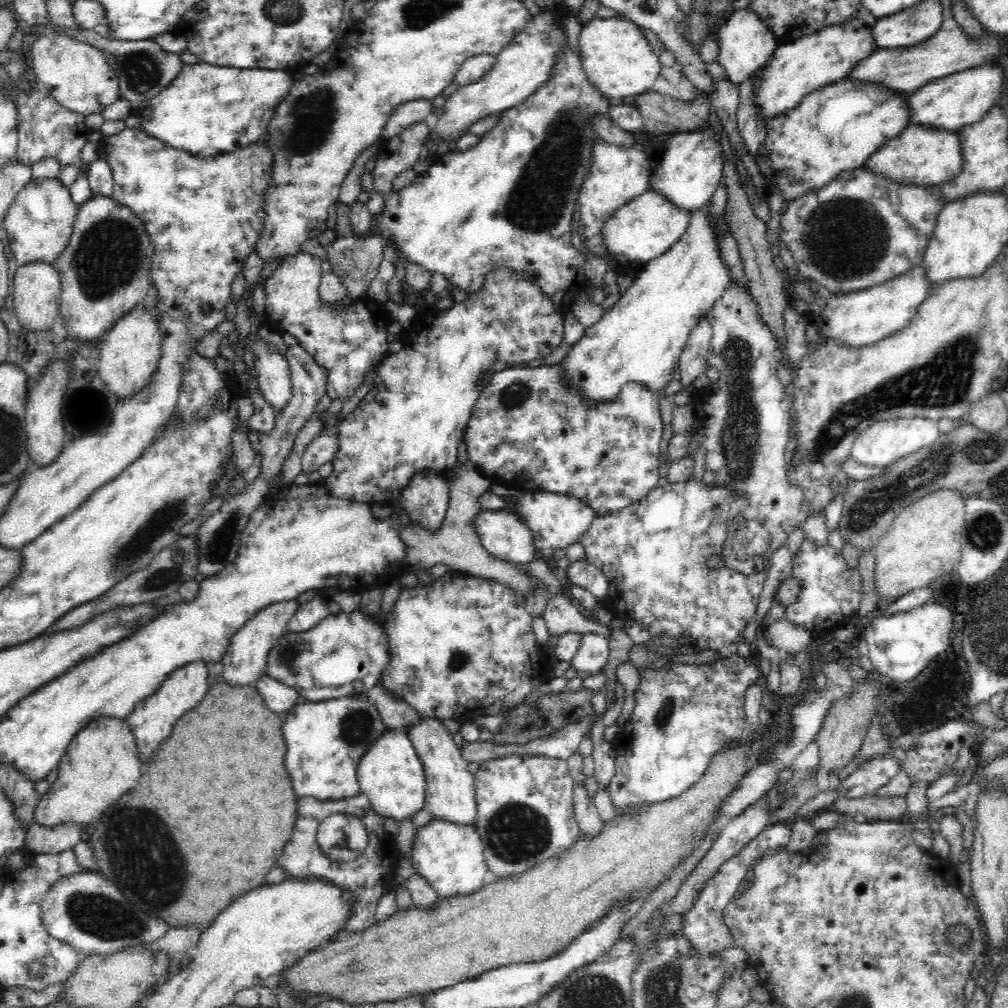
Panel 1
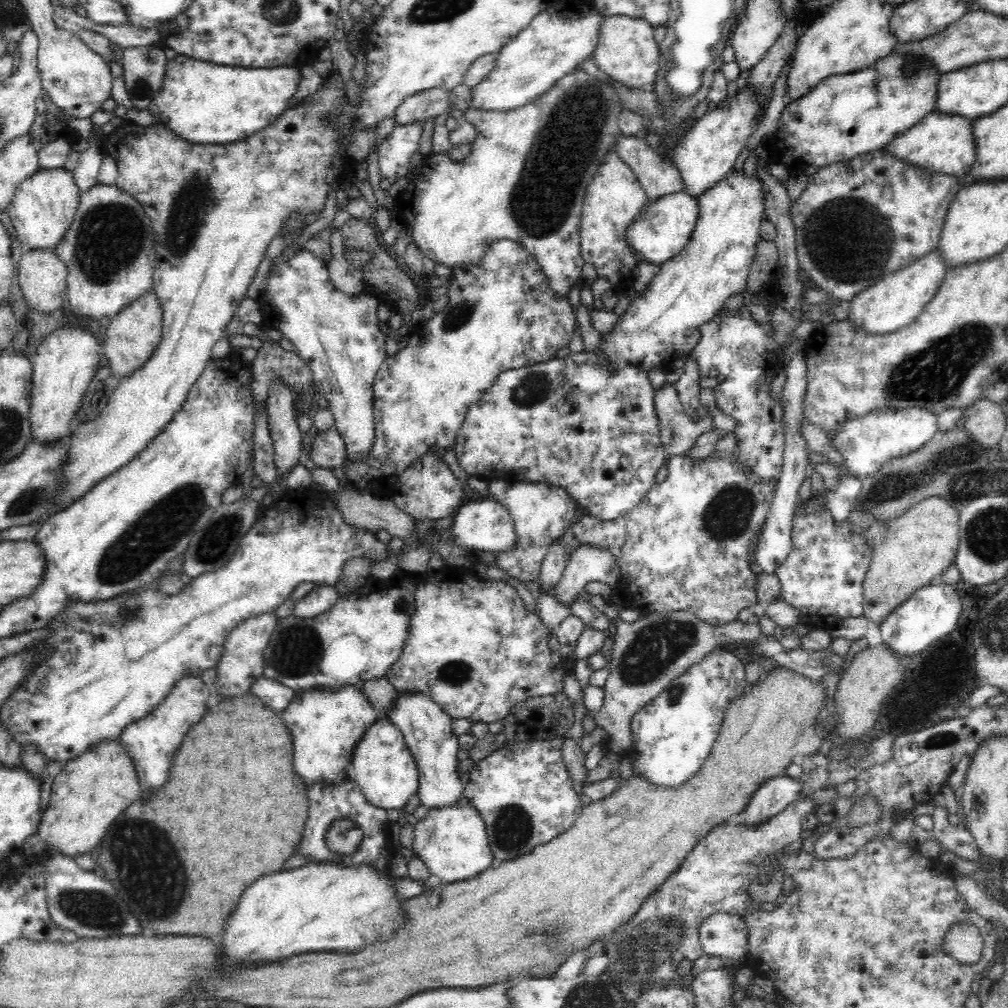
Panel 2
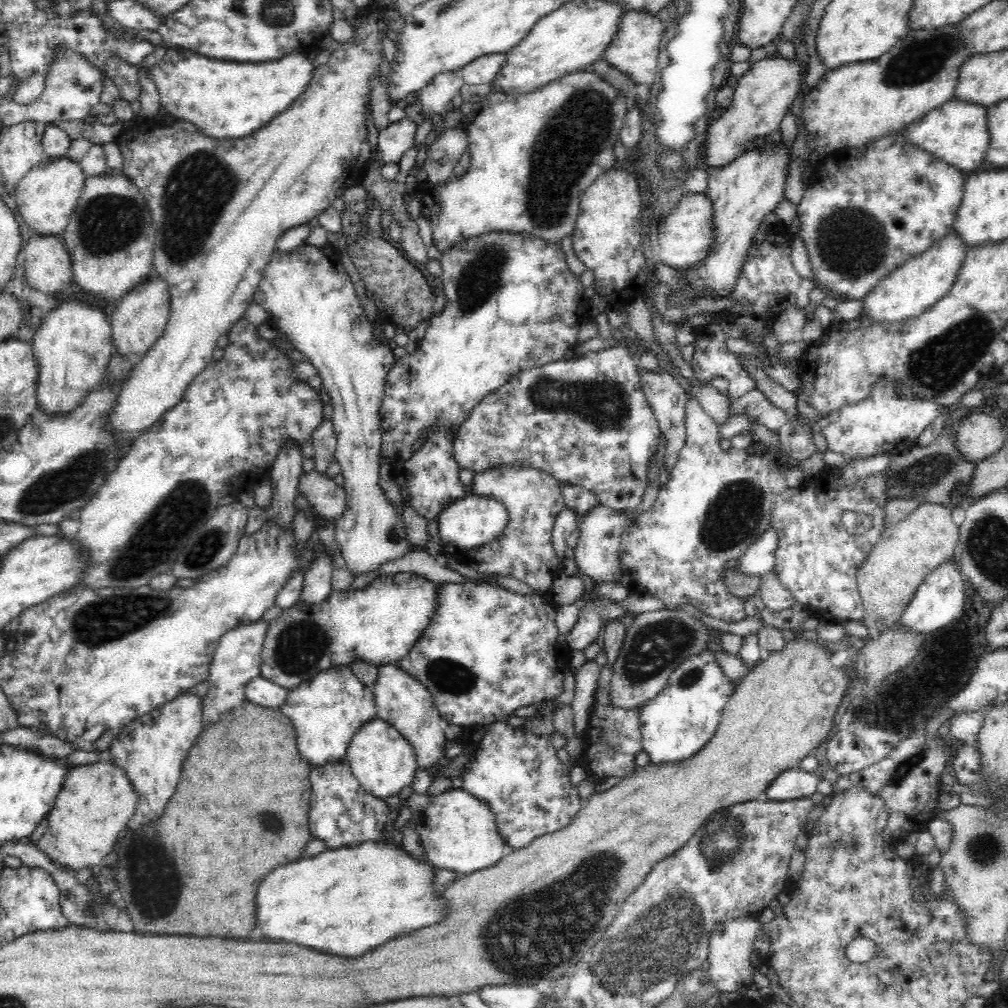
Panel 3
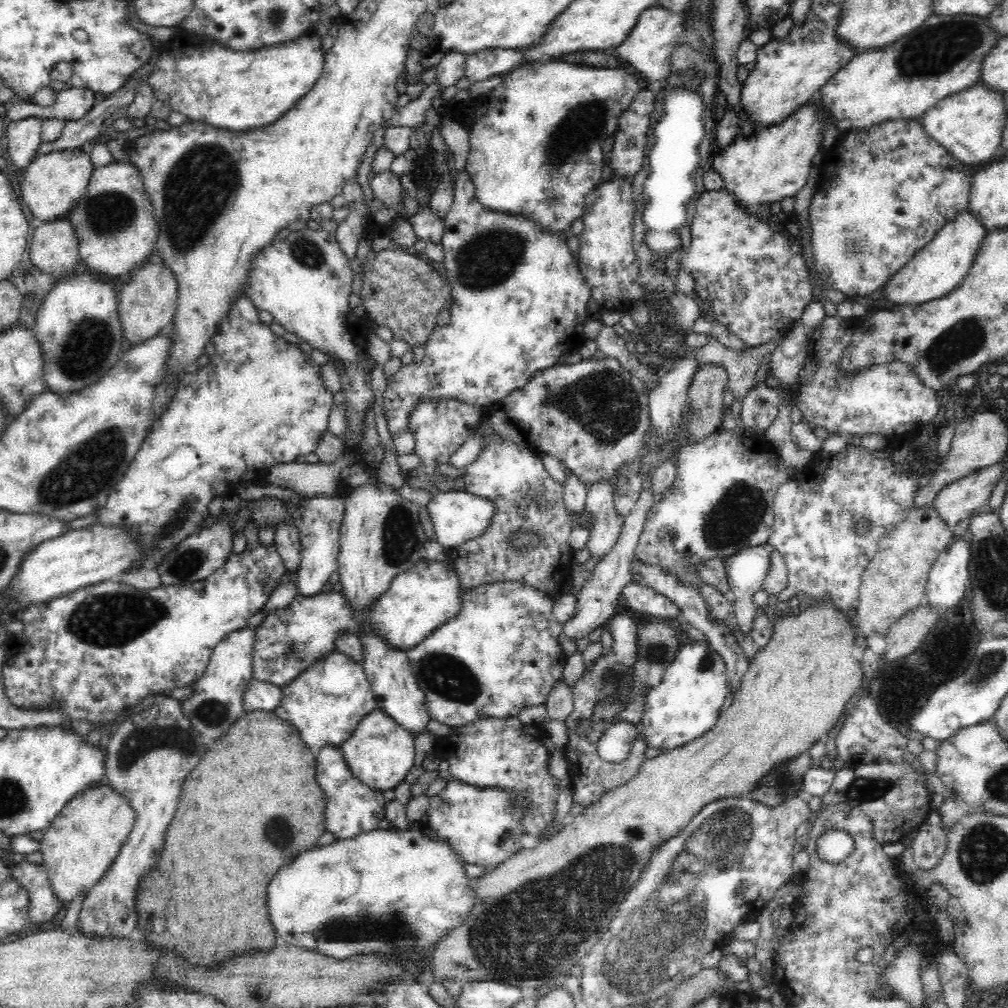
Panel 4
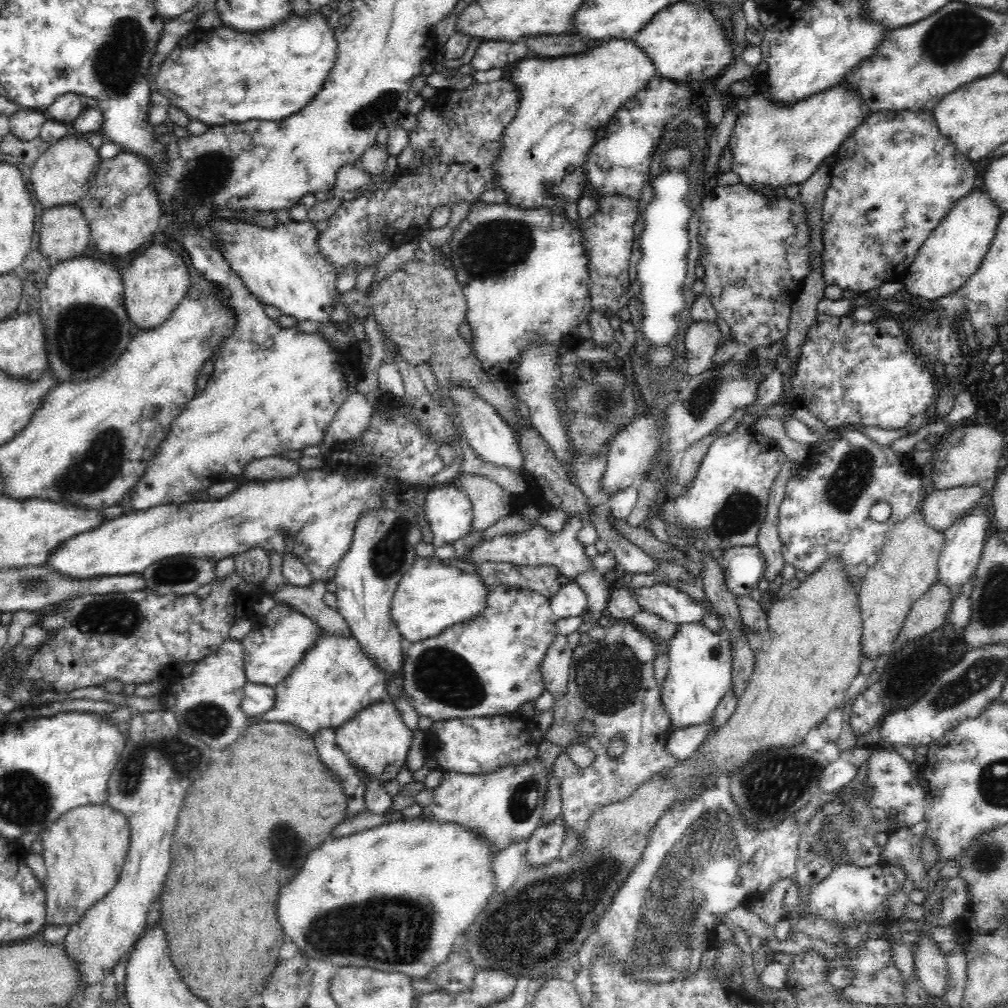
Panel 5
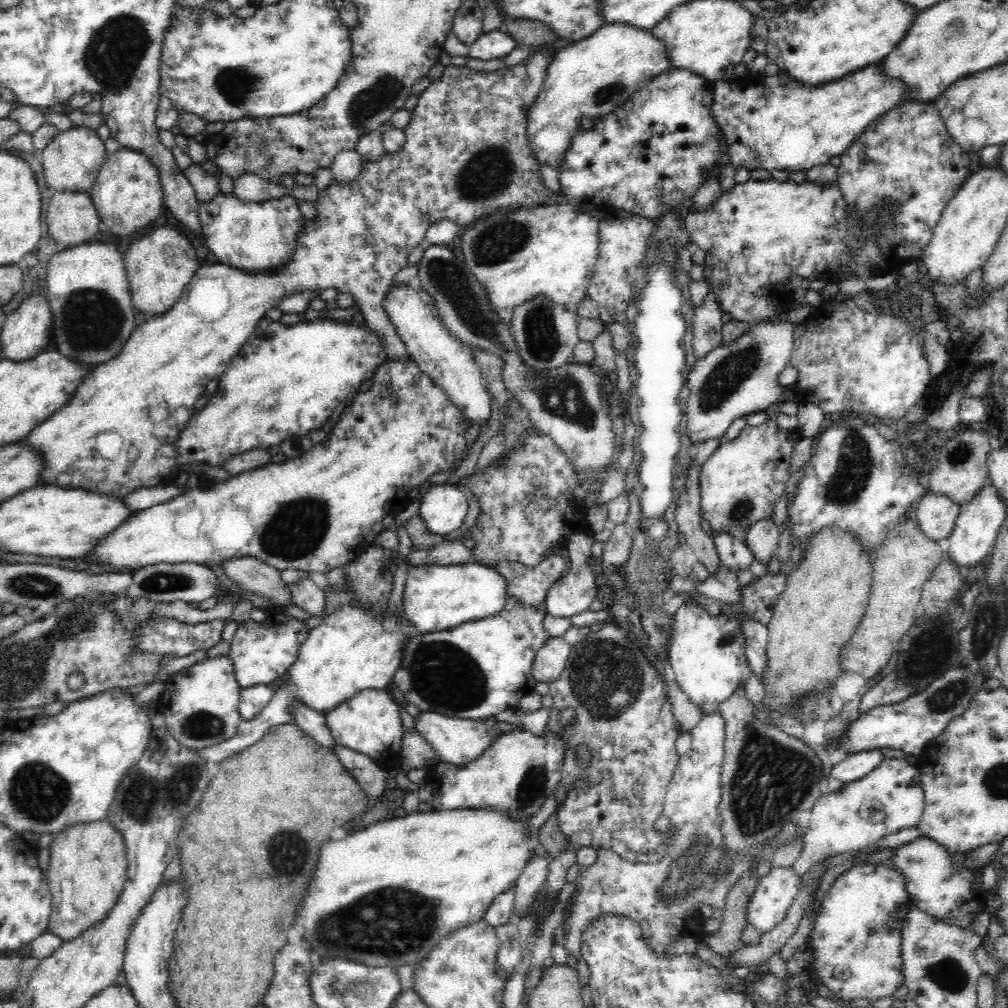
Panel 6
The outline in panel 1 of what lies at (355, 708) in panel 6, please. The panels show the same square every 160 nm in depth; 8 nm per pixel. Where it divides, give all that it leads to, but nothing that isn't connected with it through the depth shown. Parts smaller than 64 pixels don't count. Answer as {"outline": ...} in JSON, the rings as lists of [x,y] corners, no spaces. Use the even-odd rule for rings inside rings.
{"outline":[[[388,729],[368,748],[356,768],[357,782],[371,807],[380,815],[398,822],[424,809],[426,782],[424,768],[411,740],[404,731]]]}

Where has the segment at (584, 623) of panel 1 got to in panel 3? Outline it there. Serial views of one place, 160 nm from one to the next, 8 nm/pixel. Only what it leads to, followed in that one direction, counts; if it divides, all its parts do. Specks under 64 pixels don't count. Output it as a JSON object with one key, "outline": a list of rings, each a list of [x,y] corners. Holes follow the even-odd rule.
{"outline":[[[650,485],[644,490],[644,496],[640,504],[634,509],[628,508],[625,511],[614,510],[610,506],[605,504],[596,504],[593,508],[590,508],[590,512],[579,523],[579,540],[575,547],[575,561],[578,564],[579,572],[585,579],[593,578],[593,580],[611,580],[612,582],[621,582],[622,580],[616,580],[616,576],[624,579],[623,573],[618,573],[618,570],[622,570],[619,557],[619,545],[621,536],[623,535],[626,526],[634,520],[638,515],[646,512],[655,502],[659,492],[655,485]]]}

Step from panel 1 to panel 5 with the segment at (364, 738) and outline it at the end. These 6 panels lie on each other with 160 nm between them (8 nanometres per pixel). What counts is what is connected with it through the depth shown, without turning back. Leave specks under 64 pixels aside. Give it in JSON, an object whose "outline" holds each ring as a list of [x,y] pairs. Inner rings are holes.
{"outline":[[[325,630],[299,664],[275,686],[274,706],[258,717],[250,717],[250,725],[260,721],[292,724],[314,738],[323,729],[336,730],[357,716],[358,710],[384,698],[386,674],[363,652],[355,636],[338,636]]]}

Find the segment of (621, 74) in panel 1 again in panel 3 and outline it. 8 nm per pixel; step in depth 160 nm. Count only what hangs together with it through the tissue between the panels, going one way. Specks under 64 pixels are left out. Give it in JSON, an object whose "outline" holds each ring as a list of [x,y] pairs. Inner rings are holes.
{"outline":[[[625,12],[621,16],[618,34],[607,46],[602,58],[606,59],[610,67],[625,72],[634,82],[654,84],[660,77],[657,66],[658,54],[667,25],[658,16],[652,16],[651,12]]]}

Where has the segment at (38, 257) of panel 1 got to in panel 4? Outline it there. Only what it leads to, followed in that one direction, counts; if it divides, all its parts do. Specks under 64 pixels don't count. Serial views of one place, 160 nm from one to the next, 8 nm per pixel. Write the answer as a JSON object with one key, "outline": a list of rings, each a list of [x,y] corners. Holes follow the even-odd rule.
{"outline":[[[81,147],[68,148],[36,156],[27,166],[22,176],[22,194],[24,202],[30,206],[32,214],[44,222],[67,218],[70,208],[83,200],[87,191],[91,174],[94,172],[91,154]]]}

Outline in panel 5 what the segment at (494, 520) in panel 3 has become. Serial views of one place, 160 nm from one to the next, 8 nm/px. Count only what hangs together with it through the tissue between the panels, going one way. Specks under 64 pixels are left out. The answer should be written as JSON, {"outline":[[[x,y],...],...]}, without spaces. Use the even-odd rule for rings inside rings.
{"outline":[[[455,482],[428,490],[422,509],[432,530],[434,547],[451,544],[470,533],[472,503]]]}

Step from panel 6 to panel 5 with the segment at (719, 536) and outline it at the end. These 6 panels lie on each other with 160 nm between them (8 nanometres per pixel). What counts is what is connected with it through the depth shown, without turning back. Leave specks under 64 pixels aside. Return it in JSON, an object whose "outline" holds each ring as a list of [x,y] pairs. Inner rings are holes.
{"outline":[[[756,545],[726,548],[718,561],[728,590],[738,596],[749,596],[764,574],[764,557]]]}

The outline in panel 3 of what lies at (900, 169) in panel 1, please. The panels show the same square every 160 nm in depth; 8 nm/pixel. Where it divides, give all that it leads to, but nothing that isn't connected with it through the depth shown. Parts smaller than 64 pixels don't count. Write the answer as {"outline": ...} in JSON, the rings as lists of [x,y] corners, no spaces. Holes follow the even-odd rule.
{"outline":[[[951,98],[934,110],[930,110],[920,119],[915,120],[902,130],[903,136],[914,146],[926,150],[935,158],[958,170],[968,172],[986,164],[985,156],[990,144],[990,135],[987,132],[988,107]]]}

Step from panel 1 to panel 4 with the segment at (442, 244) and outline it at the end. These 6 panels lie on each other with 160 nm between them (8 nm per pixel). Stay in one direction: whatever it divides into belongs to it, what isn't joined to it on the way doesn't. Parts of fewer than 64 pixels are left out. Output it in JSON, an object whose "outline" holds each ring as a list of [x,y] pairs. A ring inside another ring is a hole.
{"outline":[[[542,60],[541,63],[522,63],[512,71],[502,75],[502,82],[491,90],[486,102],[482,102],[480,114],[476,118],[476,122],[469,130],[470,150],[465,164],[464,170],[469,173],[471,182],[474,183],[474,198],[479,204],[483,204],[485,208],[489,208],[493,212],[507,212],[523,216],[526,219],[535,220],[547,230],[558,232],[569,232],[572,222],[576,218],[583,216],[585,196],[593,188],[596,188],[601,182],[601,176],[605,156],[602,152],[602,144],[606,142],[606,138],[614,140],[614,132],[618,130],[616,122],[622,112],[629,108],[637,94],[642,90],[645,83],[642,81],[637,71],[624,62],[624,66],[618,68],[596,68],[595,66],[584,66],[578,64],[570,64],[566,60]]]}

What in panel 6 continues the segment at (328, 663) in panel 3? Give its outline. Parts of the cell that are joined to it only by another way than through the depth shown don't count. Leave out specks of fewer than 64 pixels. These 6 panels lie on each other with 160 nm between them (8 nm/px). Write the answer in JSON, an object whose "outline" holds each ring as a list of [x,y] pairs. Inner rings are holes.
{"outline":[[[480,563],[424,565],[410,568],[403,594],[403,612],[417,633],[440,632],[459,624],[497,615],[510,600],[507,582],[492,566]],[[278,606],[265,610],[266,619],[256,623],[252,619],[237,624],[236,632],[230,642],[229,656],[234,669],[234,679],[240,688],[248,688],[257,684],[268,685],[272,680],[287,672],[298,658],[299,648],[306,640],[308,631],[302,620],[282,615]]]}

